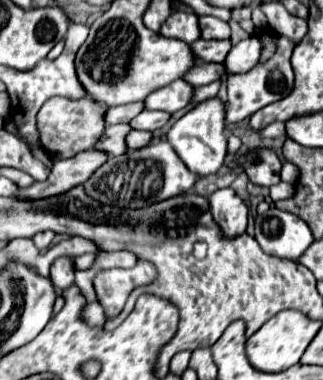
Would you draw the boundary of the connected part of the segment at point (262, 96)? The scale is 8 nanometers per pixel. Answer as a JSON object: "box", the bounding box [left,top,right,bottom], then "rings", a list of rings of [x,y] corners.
{"box":[227,33,295,123],"rings":[[[273,33],[275,37],[275,53],[265,63],[259,63],[253,71],[241,73],[241,75],[229,75],[229,101],[227,101],[227,121],[239,123],[243,119],[249,119],[253,113],[263,109],[269,103],[275,103],[283,97],[287,97],[293,89],[293,67],[291,67],[291,53],[295,43],[283,35]]]}

